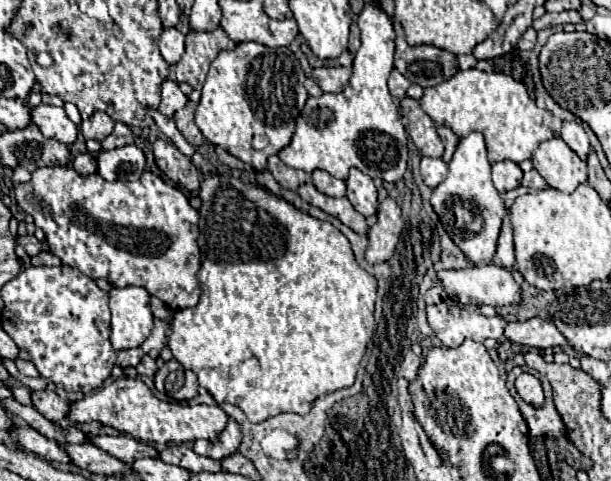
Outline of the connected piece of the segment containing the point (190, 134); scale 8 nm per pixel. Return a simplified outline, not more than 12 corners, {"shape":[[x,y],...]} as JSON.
{"shape":[[188,101],[174,115],[178,131],[192,147],[204,143],[194,123],[196,103]]}

